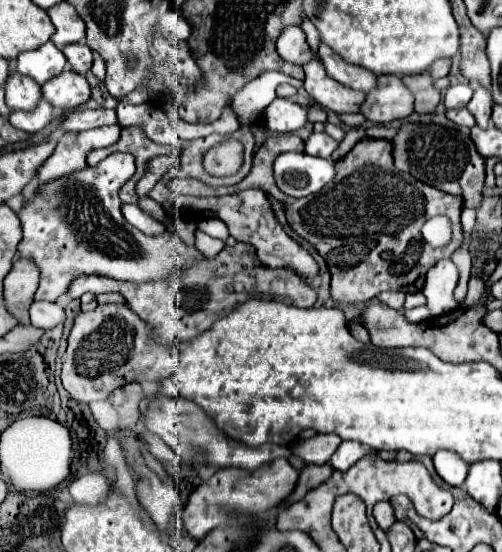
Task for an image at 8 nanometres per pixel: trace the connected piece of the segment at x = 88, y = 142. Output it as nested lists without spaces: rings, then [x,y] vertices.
[[[110,124],[110,126],[100,126],[92,128],[80,134],[62,134],[54,154],[44,160],[44,164],[38,168],[36,178],[38,186],[32,196],[40,190],[40,186],[70,176],[72,172],[80,172],[88,168],[86,164],[86,154],[94,148],[102,148],[102,142],[116,142],[120,138],[120,124]]]

